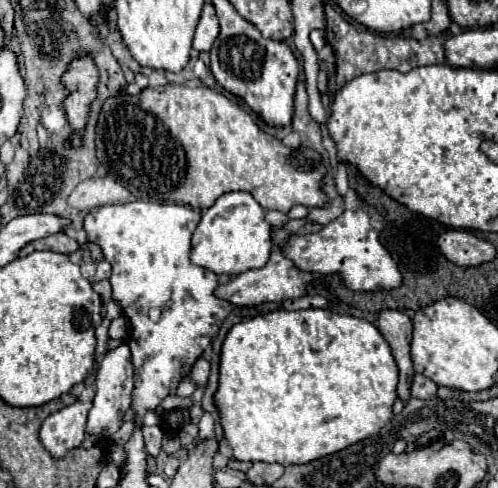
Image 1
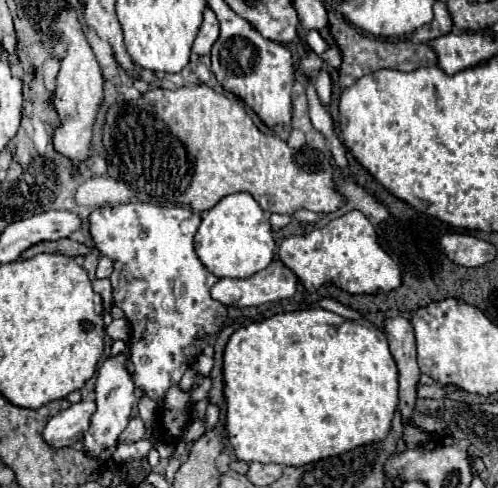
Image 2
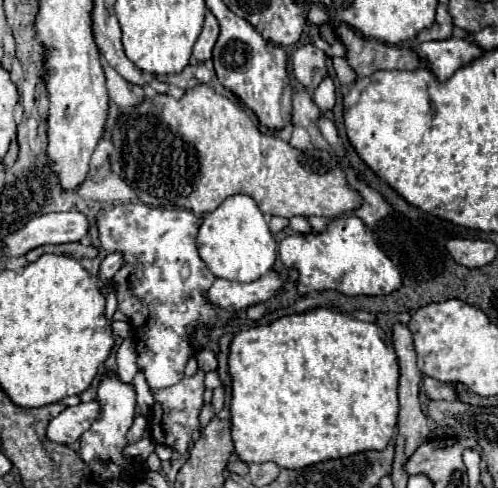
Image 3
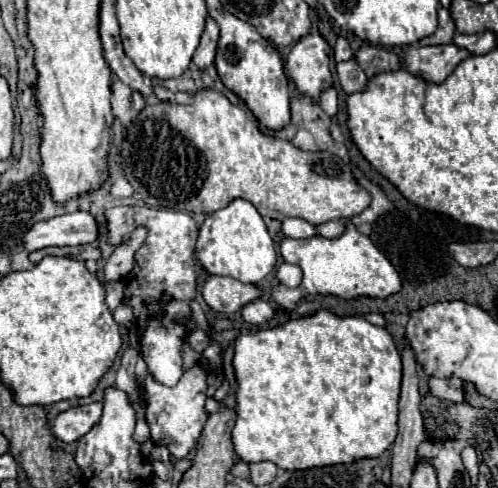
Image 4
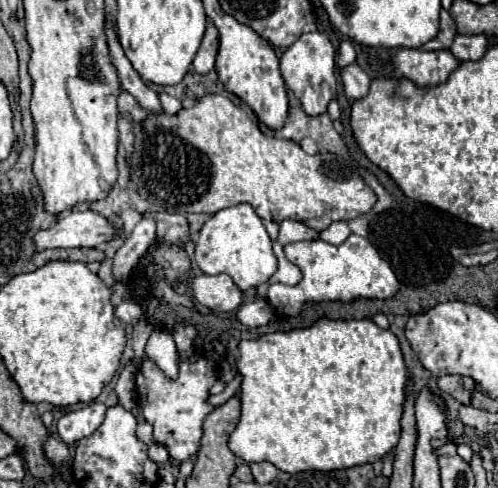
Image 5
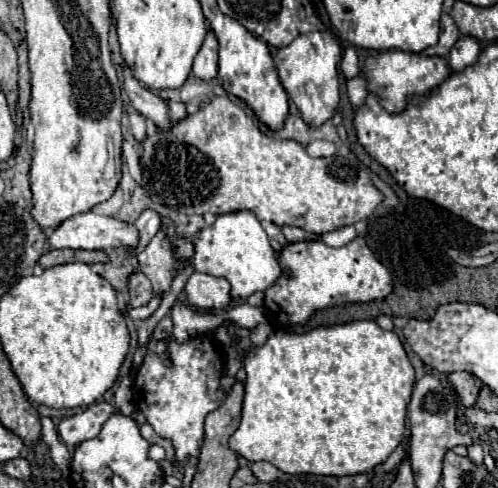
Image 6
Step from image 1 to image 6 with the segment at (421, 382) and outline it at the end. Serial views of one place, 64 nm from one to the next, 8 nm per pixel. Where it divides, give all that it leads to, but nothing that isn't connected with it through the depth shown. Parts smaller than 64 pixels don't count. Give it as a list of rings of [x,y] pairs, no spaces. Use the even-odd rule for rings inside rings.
[[[452,372],[448,376],[448,384],[452,384],[452,390],[458,394],[458,398],[464,406],[476,404],[482,382],[478,378],[474,378],[470,372]]]

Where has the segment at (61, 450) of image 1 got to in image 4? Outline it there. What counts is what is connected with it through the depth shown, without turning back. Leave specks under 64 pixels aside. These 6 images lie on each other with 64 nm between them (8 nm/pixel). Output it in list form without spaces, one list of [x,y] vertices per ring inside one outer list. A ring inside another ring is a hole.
[[[102,402],[68,408],[52,420],[52,434],[54,438],[66,444],[76,442],[100,420],[100,416],[102,416]]]

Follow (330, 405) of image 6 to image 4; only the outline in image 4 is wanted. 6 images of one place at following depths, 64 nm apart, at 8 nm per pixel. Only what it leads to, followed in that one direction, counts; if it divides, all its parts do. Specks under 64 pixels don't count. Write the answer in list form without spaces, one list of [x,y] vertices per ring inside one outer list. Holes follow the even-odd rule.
[[[320,310],[312,316],[288,320],[286,324],[276,326],[276,328],[242,334],[234,342],[232,366],[236,372],[236,408],[234,408],[236,410],[236,426],[232,430],[232,442],[234,442],[234,450],[236,450],[238,458],[248,464],[270,460],[278,468],[284,468],[284,470],[306,470],[306,468],[314,468],[314,466],[344,464],[344,462],[360,460],[360,458],[378,458],[396,438],[398,398],[400,398],[400,380],[402,380],[400,352],[398,352],[392,336],[386,332],[386,328],[374,326],[360,316],[336,316],[328,310]]]

